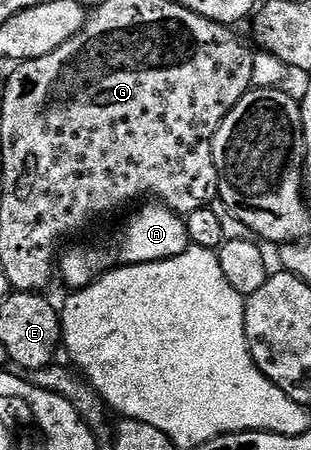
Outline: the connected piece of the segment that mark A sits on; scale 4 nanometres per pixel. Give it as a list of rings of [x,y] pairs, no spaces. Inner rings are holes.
[[[147,202],[138,208],[140,211],[136,215],[129,216],[127,224],[120,229],[119,240],[115,243],[115,255],[111,251],[98,251],[95,247],[75,247],[72,251],[65,252],[66,250],[64,250],[62,252],[57,263],[57,271],[61,279],[63,275],[64,281],[69,285],[68,288],[87,287],[93,280],[98,279],[104,271],[112,270],[116,264],[165,261],[187,251],[192,239],[190,233],[187,232],[186,225],[183,224],[186,222],[175,212],[163,206],[162,202]]]

